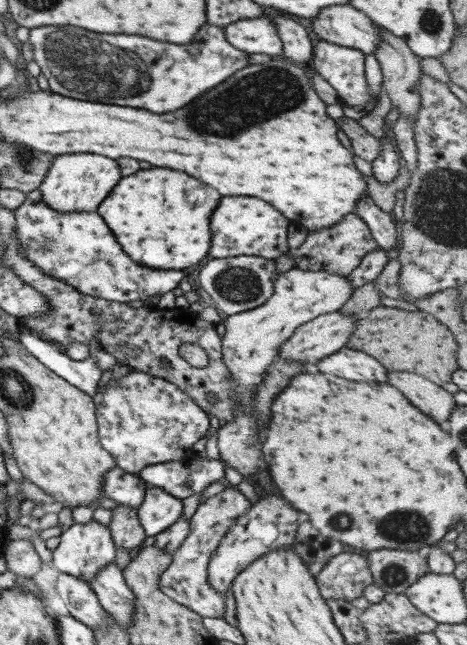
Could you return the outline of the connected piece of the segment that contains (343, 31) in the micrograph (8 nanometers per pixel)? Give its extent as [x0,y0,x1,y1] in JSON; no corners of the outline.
[312,4,381,55]

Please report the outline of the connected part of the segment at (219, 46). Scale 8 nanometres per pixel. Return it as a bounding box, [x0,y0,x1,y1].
[29,24,250,114]

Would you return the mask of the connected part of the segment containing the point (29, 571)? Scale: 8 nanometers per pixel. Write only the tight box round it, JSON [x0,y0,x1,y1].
[4,540,41,579]

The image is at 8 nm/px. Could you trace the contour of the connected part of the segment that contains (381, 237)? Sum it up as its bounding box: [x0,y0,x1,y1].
[355,194,398,251]

